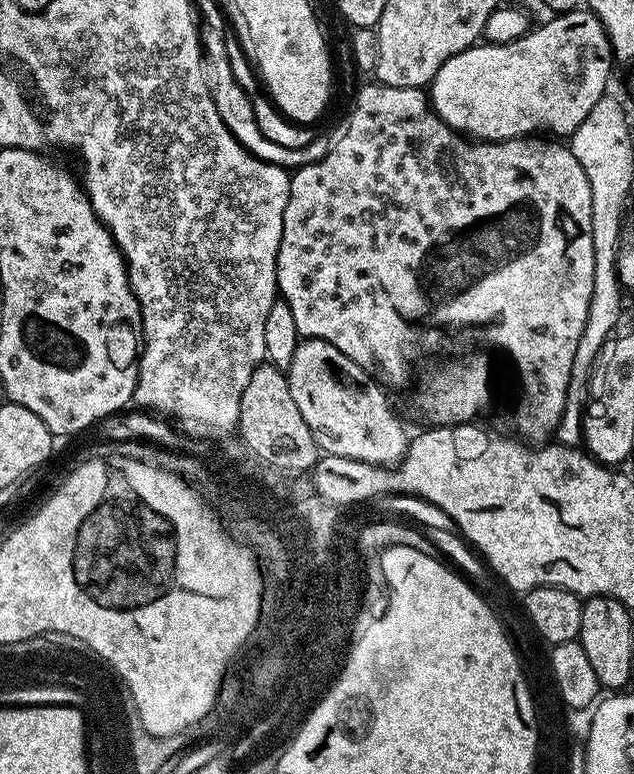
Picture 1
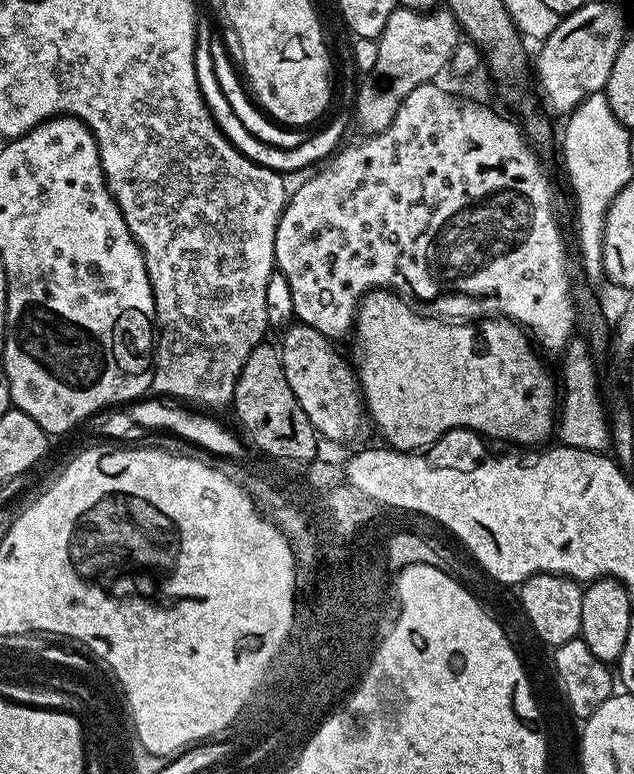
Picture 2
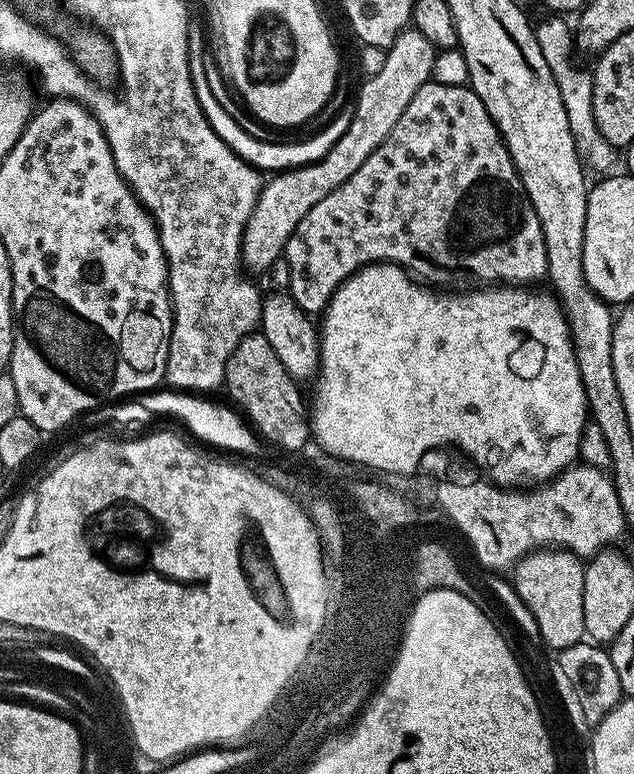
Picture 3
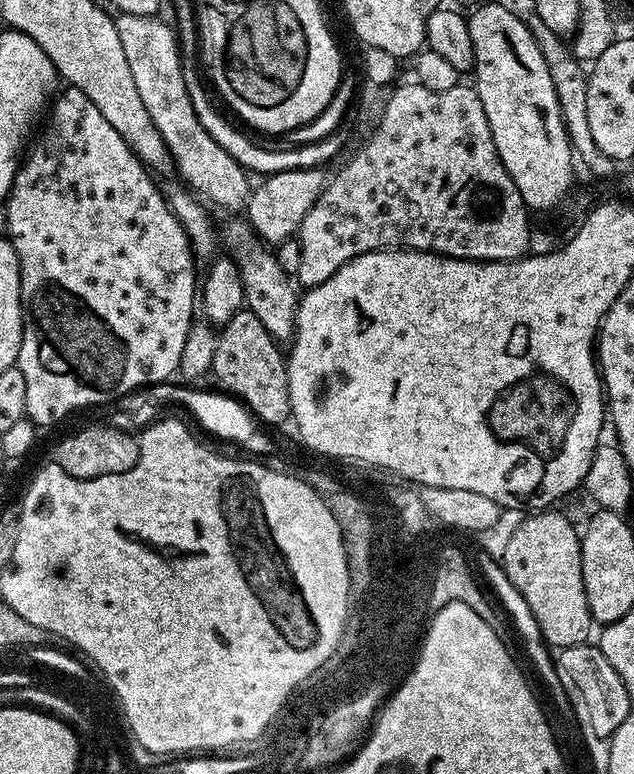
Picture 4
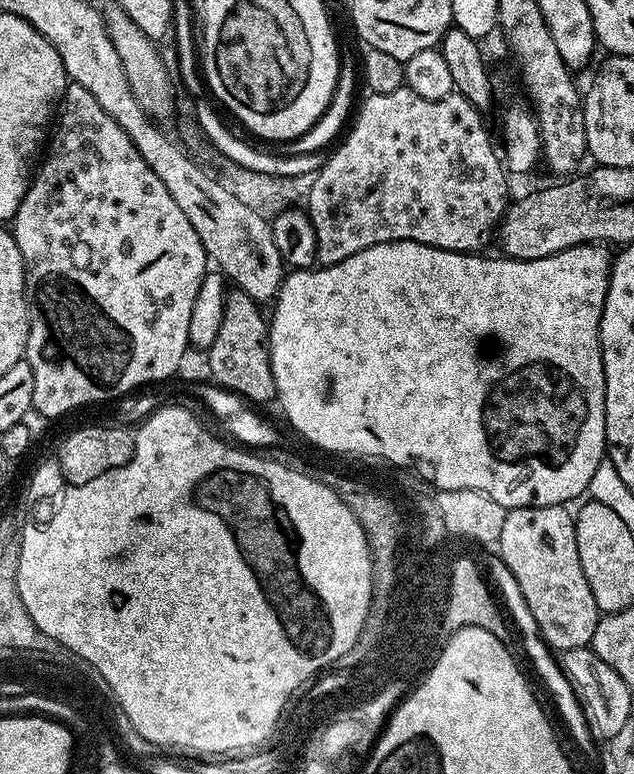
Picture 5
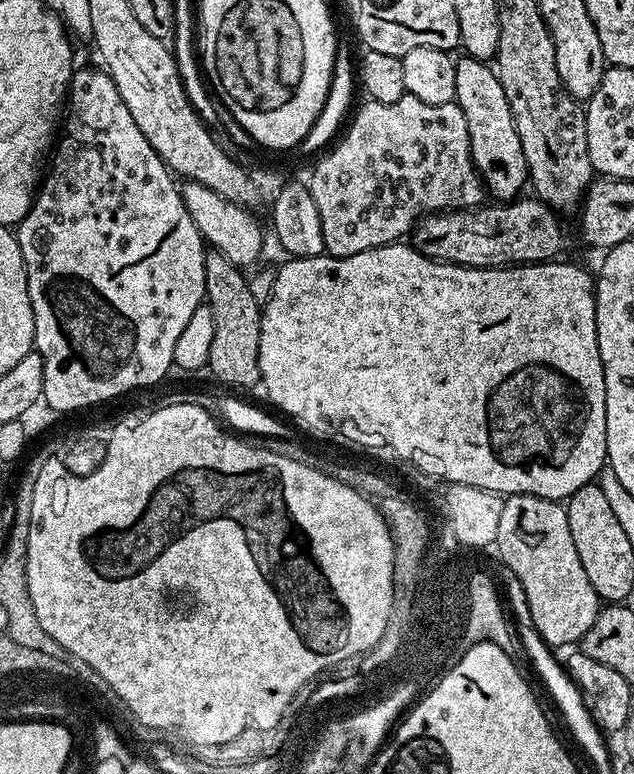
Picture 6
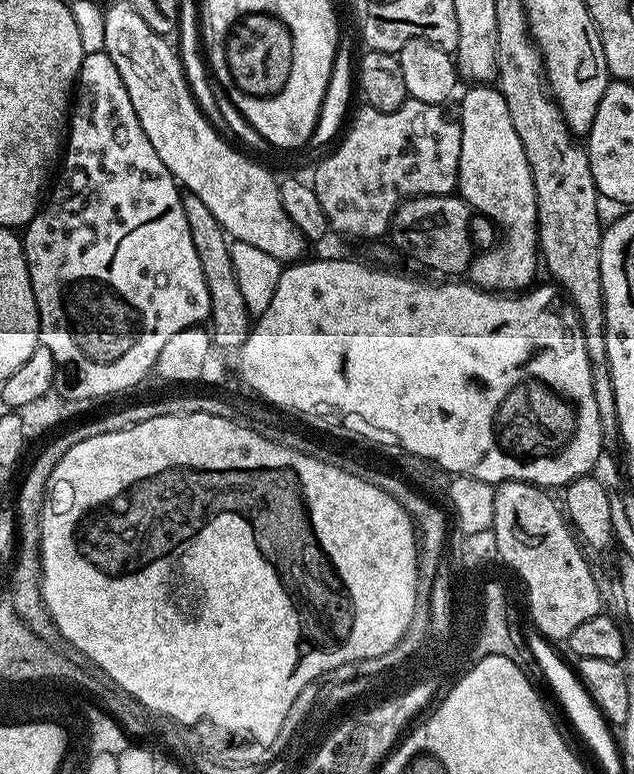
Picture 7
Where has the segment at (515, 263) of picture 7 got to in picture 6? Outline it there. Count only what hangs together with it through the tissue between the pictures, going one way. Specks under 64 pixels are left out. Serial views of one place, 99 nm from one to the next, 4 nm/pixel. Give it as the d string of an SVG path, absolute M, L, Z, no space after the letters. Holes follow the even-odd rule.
M467 54L455 57L454 103L466 114L466 130L470 130L470 154L487 195L500 202L517 199L529 183L526 154L522 154L522 142L518 142L518 130L514 130L514 118L510 102L498 82L496 69L487 60L479 60Z

